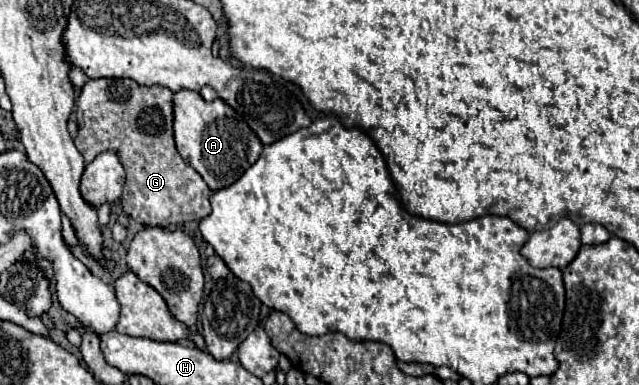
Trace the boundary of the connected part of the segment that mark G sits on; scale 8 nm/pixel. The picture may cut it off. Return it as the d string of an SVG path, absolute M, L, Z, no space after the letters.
M90 79L76 101L78 137L74 139L84 161L104 151L116 151L126 178L120 205L142 225L182 225L200 221L210 213L210 189L204 179L184 163L174 145L174 93L162 85L144 87L134 79Z

